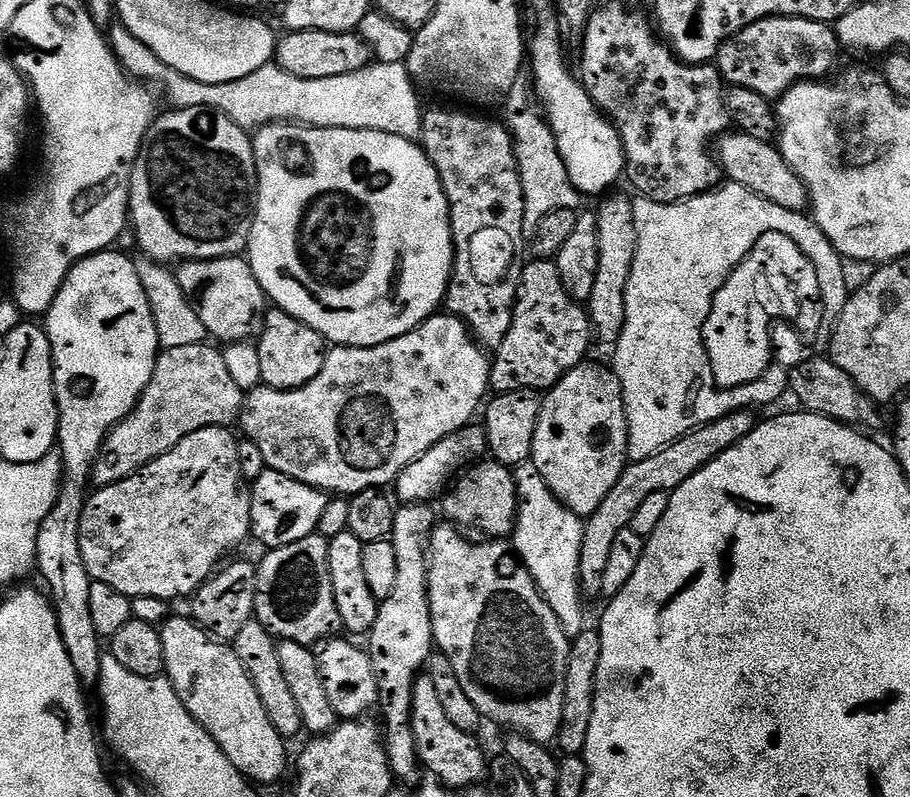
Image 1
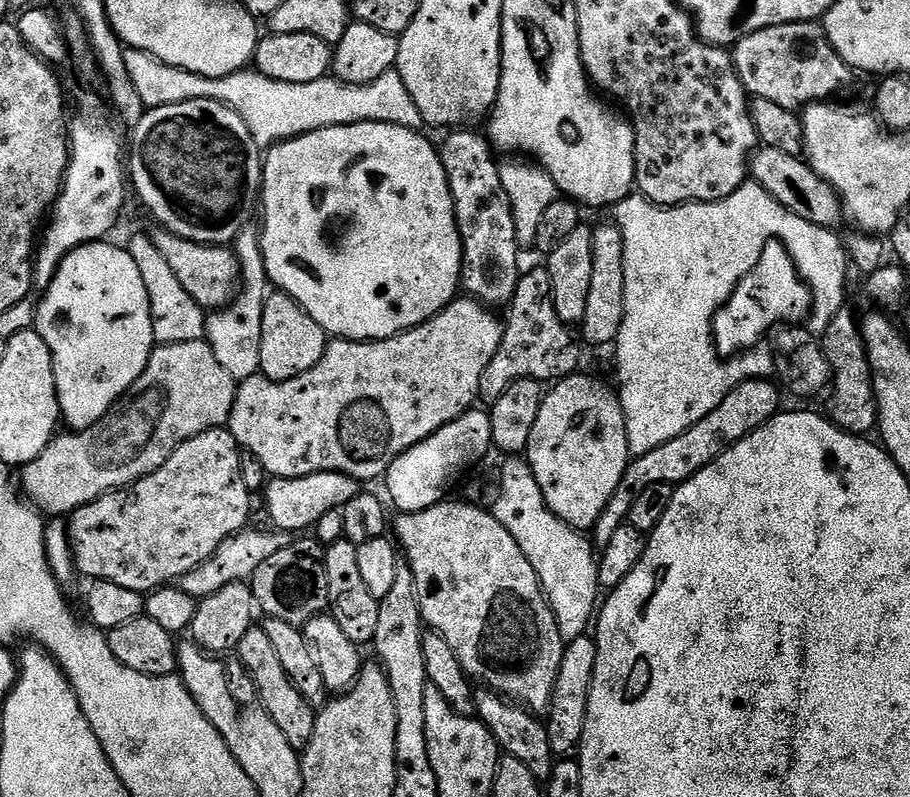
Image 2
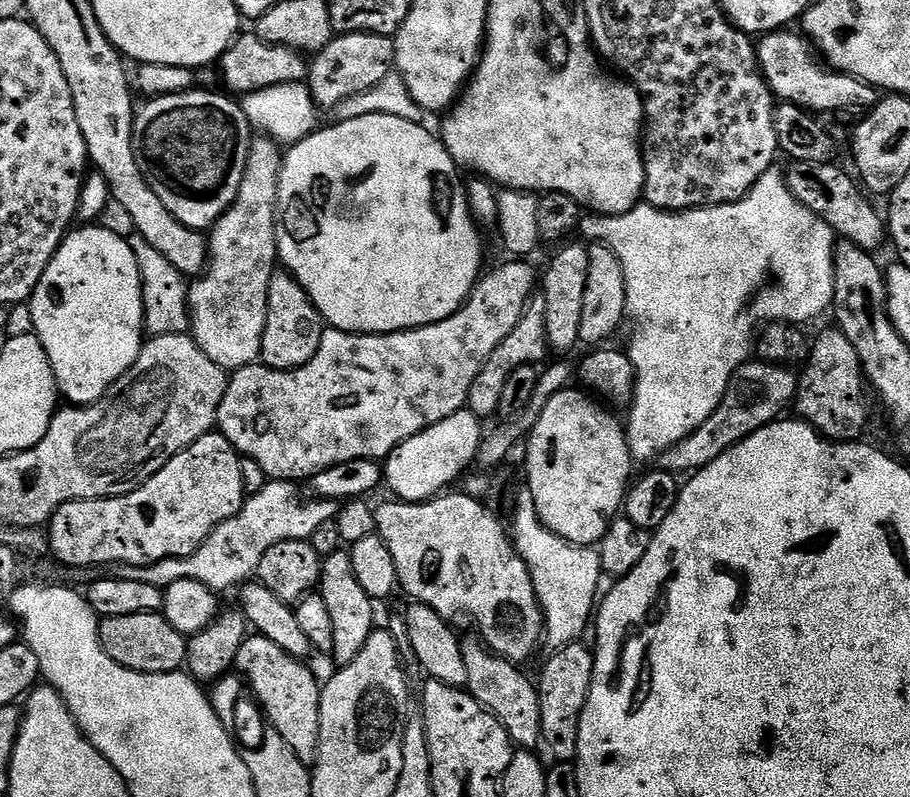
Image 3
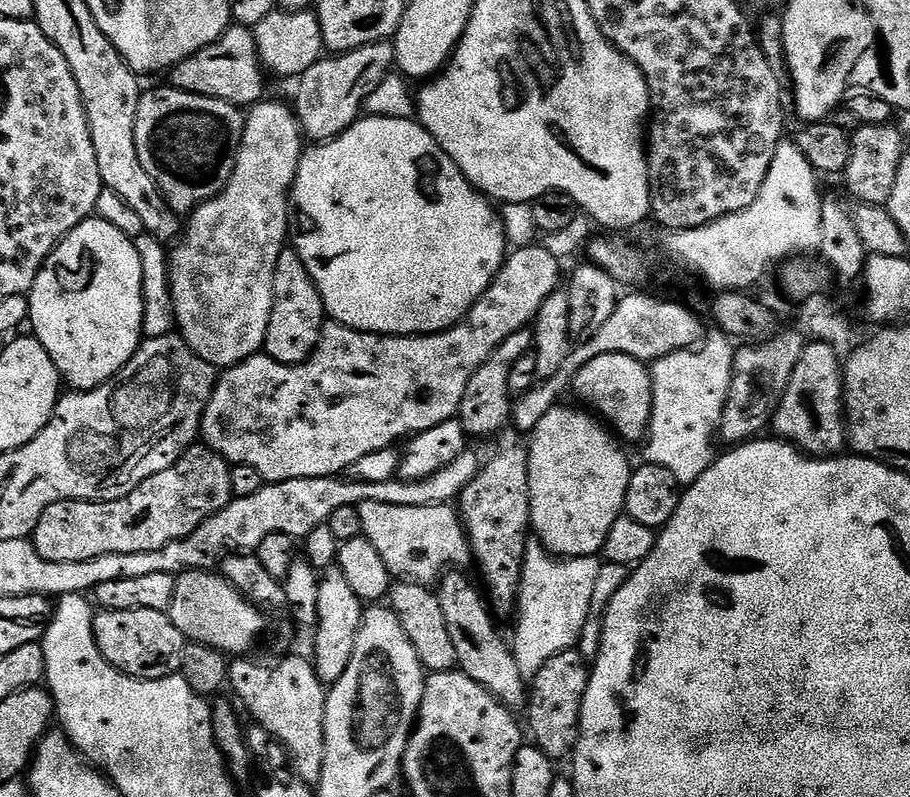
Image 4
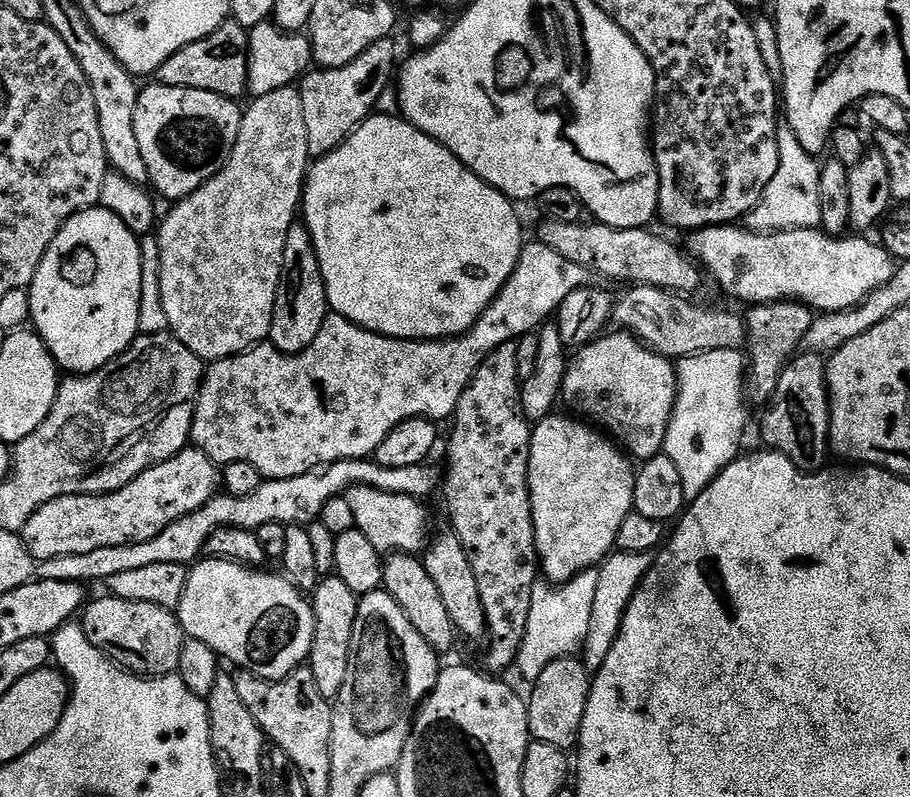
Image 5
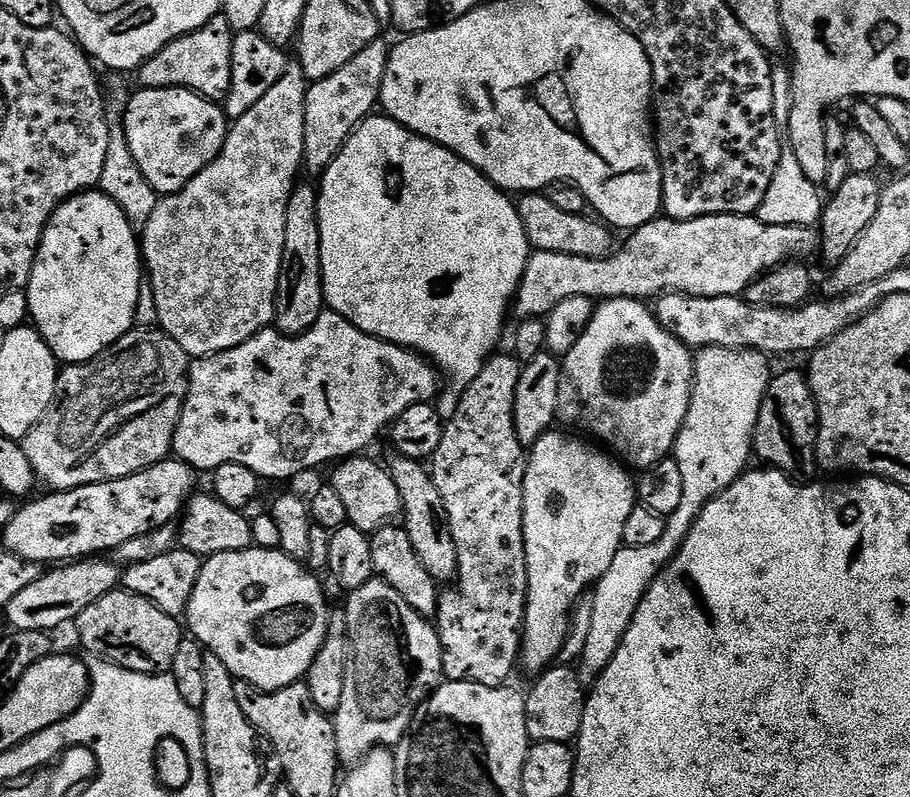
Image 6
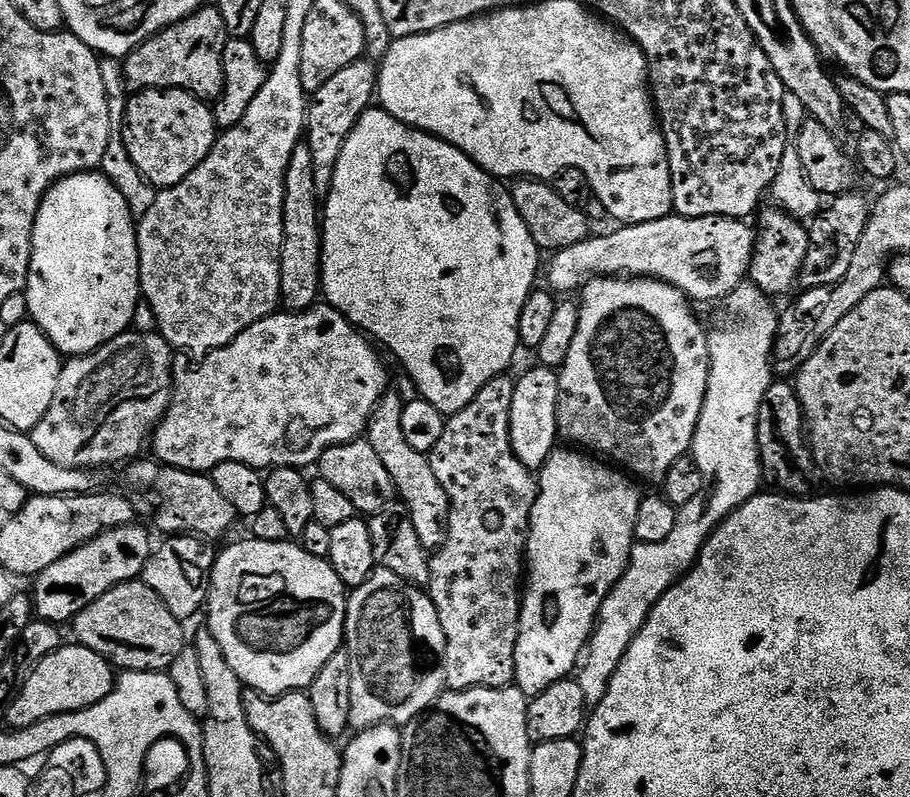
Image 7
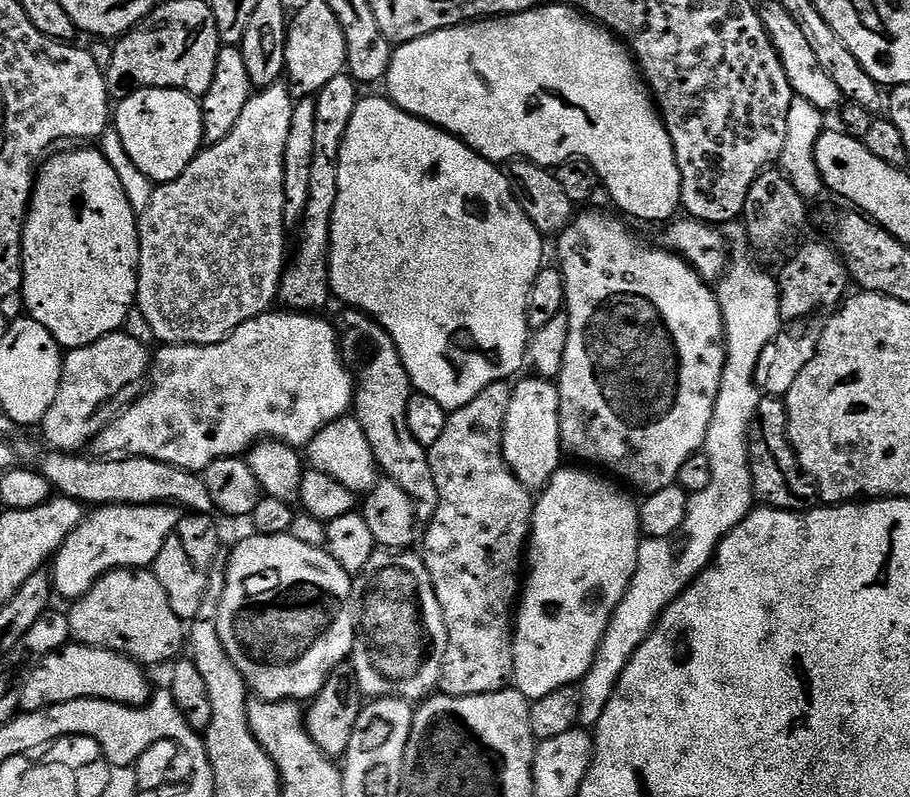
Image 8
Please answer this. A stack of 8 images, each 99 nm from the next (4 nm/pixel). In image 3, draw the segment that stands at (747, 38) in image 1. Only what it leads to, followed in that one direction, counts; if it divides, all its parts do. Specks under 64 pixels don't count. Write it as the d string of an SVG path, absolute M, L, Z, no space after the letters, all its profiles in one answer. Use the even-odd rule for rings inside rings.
M777 30L761 35L756 44L756 61L773 97L806 112L844 112L847 108L870 110L876 105L877 89L858 78L845 76L825 66L814 55L811 43L803 35L795 36L792 30Z

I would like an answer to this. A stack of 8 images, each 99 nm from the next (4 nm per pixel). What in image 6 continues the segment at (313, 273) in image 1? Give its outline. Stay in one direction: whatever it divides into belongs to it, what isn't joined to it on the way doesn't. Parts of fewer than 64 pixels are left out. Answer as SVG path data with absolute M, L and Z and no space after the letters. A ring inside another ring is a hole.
M373 114L367 120L363 120L319 180L318 226L322 242L322 282L327 307L354 326L358 326L358 330L376 336L387 344L411 348L413 352L418 352L431 361L442 373L443 379L444 376L448 379L449 386L454 390L441 391L434 407L445 418L454 415L460 401L460 393L468 389L470 382L474 382L478 374L482 374L482 366L486 366L488 357L497 351L496 343L504 332L504 319L507 318L508 312L510 316L510 305L524 278L530 245L526 238L526 230L522 226L519 207L509 193L490 182L478 169L470 166L470 162L458 158L458 154L446 150L441 144L435 144L433 140L422 138L417 132L404 128L387 114Z

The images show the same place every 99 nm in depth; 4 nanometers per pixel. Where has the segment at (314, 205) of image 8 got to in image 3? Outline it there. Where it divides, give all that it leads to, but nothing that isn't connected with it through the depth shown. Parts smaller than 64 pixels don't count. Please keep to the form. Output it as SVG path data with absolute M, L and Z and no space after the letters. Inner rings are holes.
M345 32L333 35L332 41L311 57L308 67L308 93L321 110L335 110L346 98L362 94L393 71L396 62L396 42L393 37L369 32Z

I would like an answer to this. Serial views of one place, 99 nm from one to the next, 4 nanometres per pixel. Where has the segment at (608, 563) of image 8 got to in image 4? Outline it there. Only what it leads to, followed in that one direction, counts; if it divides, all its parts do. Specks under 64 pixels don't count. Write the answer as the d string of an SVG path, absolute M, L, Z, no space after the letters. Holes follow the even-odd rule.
M563 406L552 408L550 414L546 414L546 418L542 418L542 422L538 422L531 432L527 445L532 515L530 528L547 552L561 558L603 553L610 526L614 526L616 519L624 512L626 490L634 471L633 465L628 465L627 454L620 449L621 441L595 415L584 412Z

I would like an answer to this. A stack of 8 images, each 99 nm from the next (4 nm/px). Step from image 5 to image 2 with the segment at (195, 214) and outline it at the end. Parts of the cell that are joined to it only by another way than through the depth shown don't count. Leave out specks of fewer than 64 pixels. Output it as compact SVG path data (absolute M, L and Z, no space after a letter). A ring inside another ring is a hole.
M249 226L236 237L234 241L236 261L240 263L240 280L238 291L231 304L227 308L213 311L208 316L208 345L214 350L214 358L222 362L222 366L236 381L245 380L260 372L260 359L262 358L262 310L264 309L264 297L270 288L270 281L266 274L266 262L260 245L260 234L255 227Z

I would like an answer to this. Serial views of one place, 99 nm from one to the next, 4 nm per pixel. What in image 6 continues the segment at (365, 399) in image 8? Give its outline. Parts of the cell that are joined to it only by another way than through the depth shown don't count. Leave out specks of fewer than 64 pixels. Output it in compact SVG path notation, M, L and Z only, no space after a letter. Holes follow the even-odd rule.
M399 454L393 455L393 457L392 461L387 461L386 467L388 473L394 478L394 486L398 486L402 509L402 527L406 530L406 534L410 534L410 542L413 544L422 566L426 566L426 570L430 570L433 578L438 582L455 581L458 570L458 550L454 546L454 534L448 525L446 502L442 502L442 494L438 494L438 486L434 486L431 471L419 460L411 460Z

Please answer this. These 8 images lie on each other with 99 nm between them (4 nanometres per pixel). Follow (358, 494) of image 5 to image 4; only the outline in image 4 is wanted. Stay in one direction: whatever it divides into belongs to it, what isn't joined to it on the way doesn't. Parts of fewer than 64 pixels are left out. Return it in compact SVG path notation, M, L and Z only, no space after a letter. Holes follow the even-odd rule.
M362 502L358 505L362 514L364 537L374 542L374 550L382 554L382 562L392 571L393 577L408 582L435 585L445 570L472 560L472 546L464 530L463 519L455 507L447 504L438 506L389 506L386 502Z

